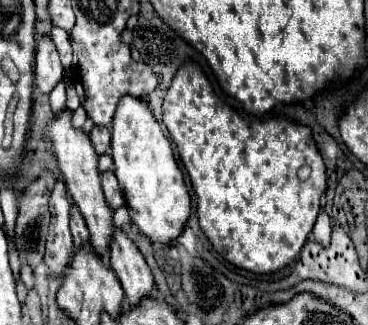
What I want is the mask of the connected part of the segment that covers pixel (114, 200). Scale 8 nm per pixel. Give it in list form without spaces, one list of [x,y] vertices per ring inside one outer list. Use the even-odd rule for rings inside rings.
[[[113,171],[101,173],[101,183],[103,183],[103,193],[105,193],[107,203],[109,203],[113,209],[121,207],[121,205],[125,203],[125,199],[123,199],[123,193],[121,193],[121,189],[119,189],[119,183],[117,183],[115,173],[113,173]]]

